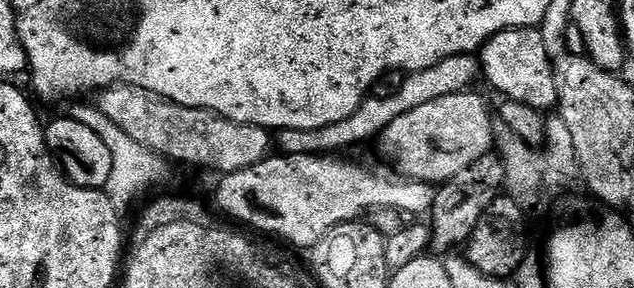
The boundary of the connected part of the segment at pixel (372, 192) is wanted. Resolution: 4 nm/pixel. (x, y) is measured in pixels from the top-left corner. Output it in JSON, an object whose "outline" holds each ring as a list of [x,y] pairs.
{"outline":[[[269,155],[254,167],[242,171],[225,173],[219,178],[220,186],[216,189],[216,201],[224,213],[229,213],[236,221],[249,225],[252,229],[261,229],[264,233],[273,233],[300,249],[315,250],[320,241],[333,227],[343,221],[363,218],[373,209],[394,207],[403,213],[427,214],[436,198],[436,189],[425,185],[423,181],[412,181],[399,171],[375,173],[356,161],[343,161],[340,155]]]}

